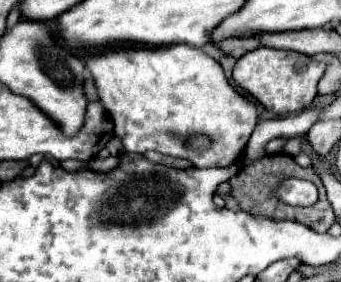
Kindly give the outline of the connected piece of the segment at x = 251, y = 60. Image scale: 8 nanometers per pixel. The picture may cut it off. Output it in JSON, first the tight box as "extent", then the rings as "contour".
{"extent":[233,48,325,114],"contour":[[[257,48],[241,56],[233,68],[233,80],[253,94],[267,110],[273,114],[291,114],[299,112],[317,96],[317,82],[321,80],[325,72],[325,64],[313,62],[309,56],[299,52],[287,52],[287,50],[275,50],[275,48]]]}

